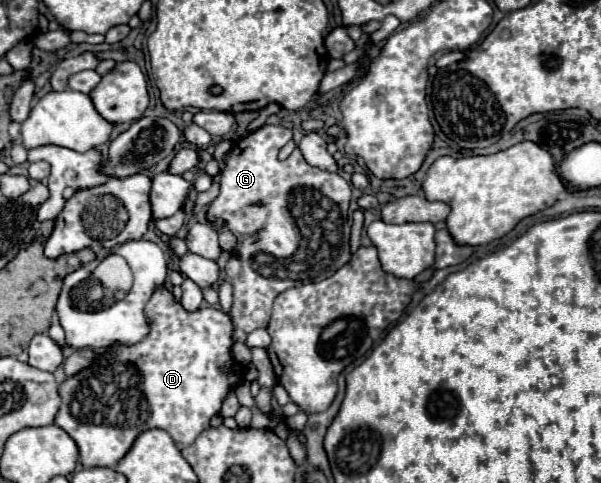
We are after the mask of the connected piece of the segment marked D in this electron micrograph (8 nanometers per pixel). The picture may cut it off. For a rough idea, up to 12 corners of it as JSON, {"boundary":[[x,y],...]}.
{"boundary":[[159,287],[151,331],[59,385],[83,467],[191,445],[243,381],[221,309]]}

